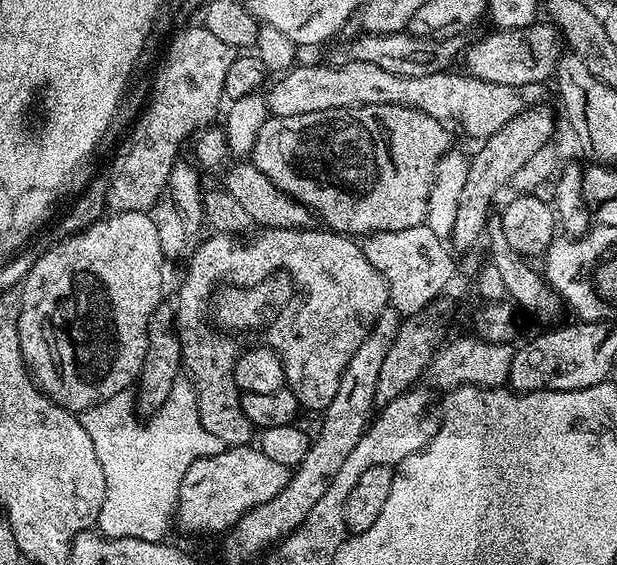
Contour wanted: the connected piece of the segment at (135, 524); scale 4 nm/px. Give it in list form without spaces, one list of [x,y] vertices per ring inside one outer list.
[[[190,379],[179,384],[173,392],[173,400],[181,406],[173,424],[165,426],[163,434],[157,434],[155,448],[139,448],[139,470],[123,468],[117,460],[100,458],[101,470],[105,470],[105,498],[99,511],[97,528],[102,535],[113,538],[137,538],[145,542],[162,541],[167,532],[167,523],[173,520],[179,499],[181,478],[185,470],[197,458],[205,458],[223,451],[221,438],[213,438],[199,417],[199,407],[195,397],[195,386]]]

